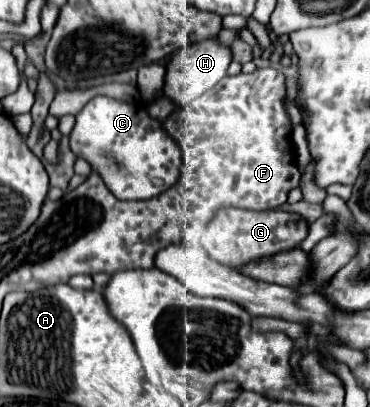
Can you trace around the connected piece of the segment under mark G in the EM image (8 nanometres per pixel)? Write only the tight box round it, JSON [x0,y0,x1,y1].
[200,209,308,269]

